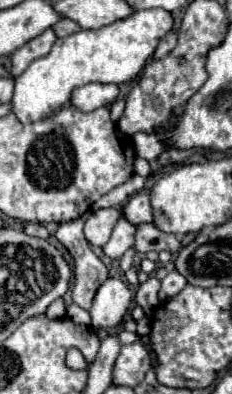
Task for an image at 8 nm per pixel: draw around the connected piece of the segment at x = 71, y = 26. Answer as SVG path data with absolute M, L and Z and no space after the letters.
M60 19L52 29L54 29L56 37L66 37L66 35L70 35L74 31L80 31L80 27L74 21L70 21L70 19Z

